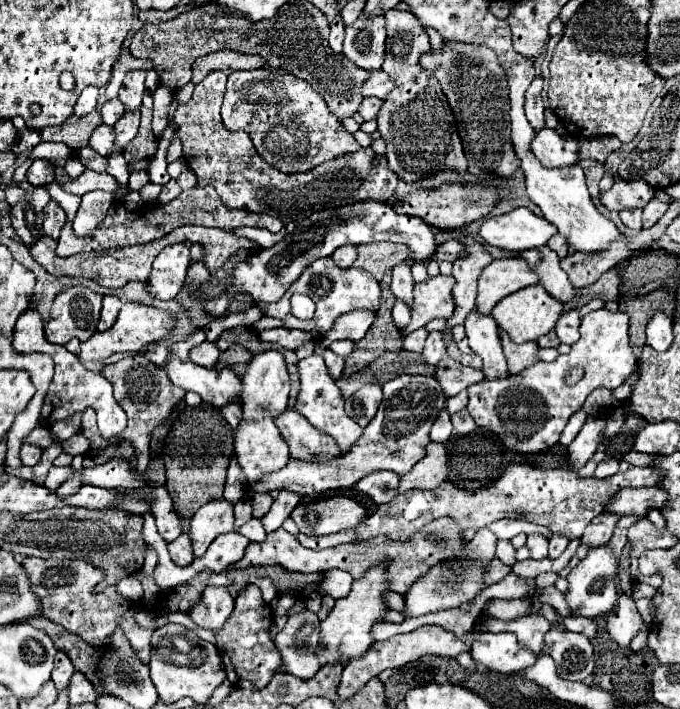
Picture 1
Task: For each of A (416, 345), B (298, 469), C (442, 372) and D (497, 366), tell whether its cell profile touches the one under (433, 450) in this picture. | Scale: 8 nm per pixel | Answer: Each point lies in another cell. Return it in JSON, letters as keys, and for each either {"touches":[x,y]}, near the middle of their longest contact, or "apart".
{"A":"apart","B":{"touches":[418,461]},"C":"apart","D":"apart"}

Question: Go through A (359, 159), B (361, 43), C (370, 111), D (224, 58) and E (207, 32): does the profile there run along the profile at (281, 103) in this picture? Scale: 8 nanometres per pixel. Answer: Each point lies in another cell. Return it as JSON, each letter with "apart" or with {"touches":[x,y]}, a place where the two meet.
{"A":{"touches":[258,151]},"B":"apart","C":"apart","D":{"touches":[247,69]},"E":{"touches":[312,88]}}

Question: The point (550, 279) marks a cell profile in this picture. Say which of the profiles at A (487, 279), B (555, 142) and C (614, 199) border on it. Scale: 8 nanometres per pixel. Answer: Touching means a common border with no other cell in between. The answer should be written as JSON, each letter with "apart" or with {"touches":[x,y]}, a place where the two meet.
{"A":{"touches":[531,267]},"B":"apart","C":"apart"}

